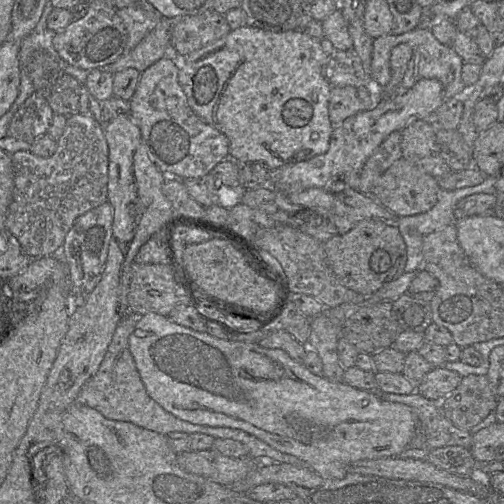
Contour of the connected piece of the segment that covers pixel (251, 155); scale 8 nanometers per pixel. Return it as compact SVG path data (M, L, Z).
M245 25L231 30L224 37L207 44L184 58L178 58L180 62L178 82L193 112L205 123L227 137L229 141L229 157L231 159L238 164L259 163L269 170L279 170L286 165L309 160L314 156L323 154L329 148L330 137L334 126L329 118L328 112L332 86L324 76L324 67L327 63L327 58L328 47L323 40L316 39L297 30L272 32Z

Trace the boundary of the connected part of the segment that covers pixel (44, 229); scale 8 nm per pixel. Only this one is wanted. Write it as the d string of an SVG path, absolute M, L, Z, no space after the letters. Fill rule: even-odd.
M81 113L67 117L63 134L57 140L55 153L43 158L31 151L17 151L11 155L14 186L13 197L5 218L5 231L19 243L31 259L58 255L66 234L75 220L89 210L108 201L108 145L103 125Z

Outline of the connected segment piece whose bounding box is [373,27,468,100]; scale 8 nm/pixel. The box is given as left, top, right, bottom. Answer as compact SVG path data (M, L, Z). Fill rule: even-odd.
M416 27L415 29L395 35L389 33L384 36L380 36L373 40L373 44L379 39L386 39L388 46L395 43L407 44L412 49L412 56L408 62L407 69L404 73L404 77L401 81L401 90L406 91L410 89L416 82L421 79L436 79L441 82L444 90L444 100L452 97L463 97L468 88L464 84L461 71L464 61L455 52L452 46L447 46L440 43L431 33L431 30L426 28Z

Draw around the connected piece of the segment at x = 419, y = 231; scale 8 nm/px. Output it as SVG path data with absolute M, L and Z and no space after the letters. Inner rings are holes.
M487 176L482 183L472 187L441 190L437 203L430 210L396 219L395 225L407 250L406 273L417 272L422 268L424 237L455 223L454 209L458 202L477 193L498 193L495 190L495 177Z

